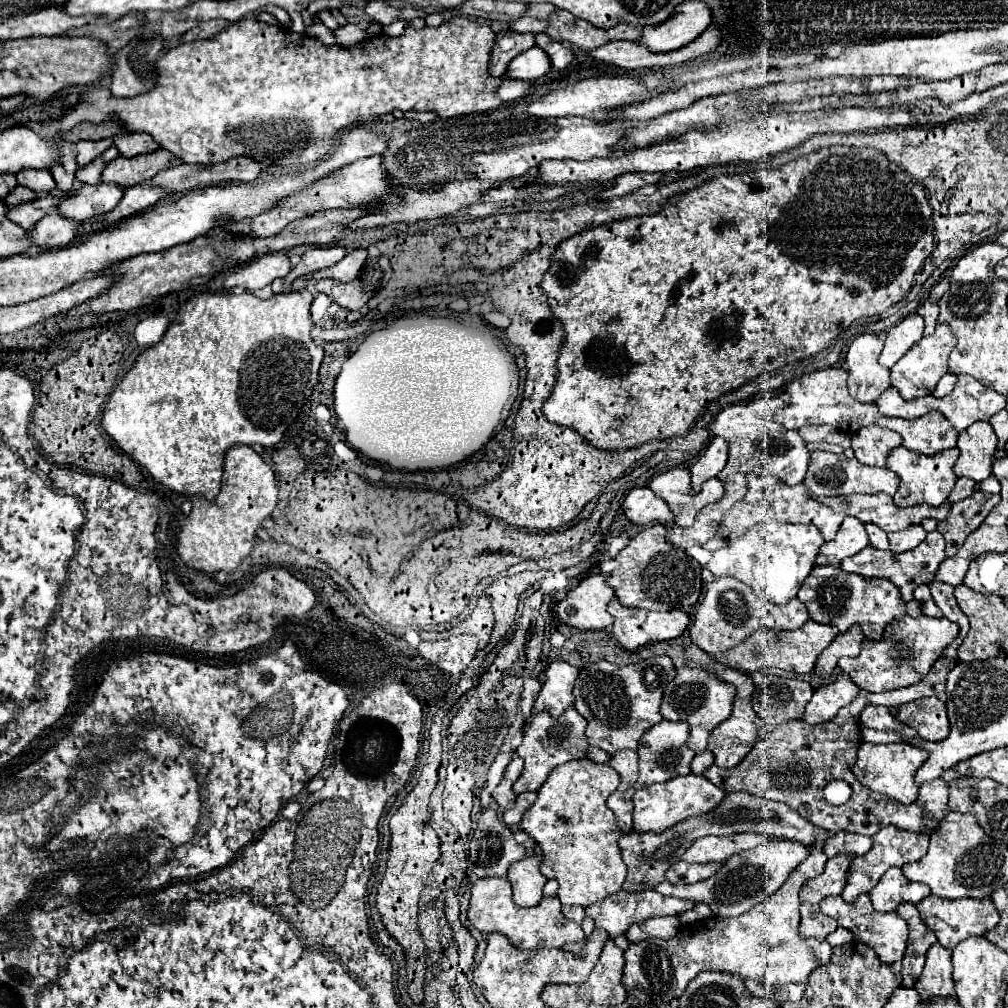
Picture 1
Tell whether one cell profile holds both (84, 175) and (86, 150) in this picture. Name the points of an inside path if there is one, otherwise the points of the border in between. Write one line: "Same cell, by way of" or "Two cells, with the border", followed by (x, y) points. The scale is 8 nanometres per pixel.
Two cells, with the border (80, 166), (84, 167), (87, 163), (91, 163), (93, 159), (102, 155), (109, 147), (114, 146)

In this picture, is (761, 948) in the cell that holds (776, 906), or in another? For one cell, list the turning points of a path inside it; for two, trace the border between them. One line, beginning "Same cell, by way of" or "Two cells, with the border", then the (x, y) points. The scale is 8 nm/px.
Same cell, by way of (771, 934), (753, 943), (760, 948)

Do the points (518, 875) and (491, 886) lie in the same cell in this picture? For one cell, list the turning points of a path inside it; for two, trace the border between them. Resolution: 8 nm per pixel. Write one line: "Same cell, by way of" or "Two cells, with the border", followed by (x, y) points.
Two cells, with the border (507, 876), (507, 879), (509, 879), (512, 887), (512, 898), (518, 906), (524, 908), (535, 906), (536, 904), (540, 903), (540, 900), (544, 896)

